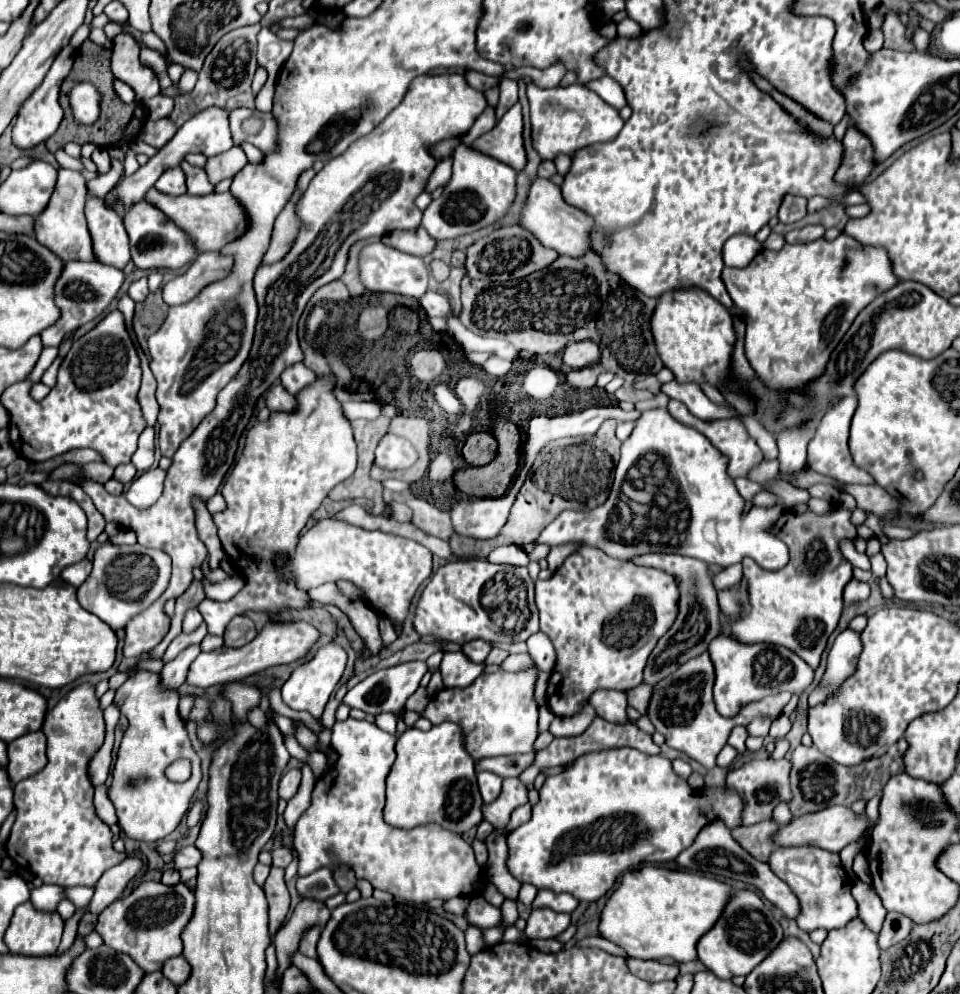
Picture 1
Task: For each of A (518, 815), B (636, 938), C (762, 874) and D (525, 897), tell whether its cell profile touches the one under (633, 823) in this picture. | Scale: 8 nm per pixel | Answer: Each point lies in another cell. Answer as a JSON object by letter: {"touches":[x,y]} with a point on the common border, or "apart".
{"A":{"touches":[522,823]},"B":{"touches":[630,868]},"C":{"touches":[701,830]},"D":{"touches":[531,884]}}

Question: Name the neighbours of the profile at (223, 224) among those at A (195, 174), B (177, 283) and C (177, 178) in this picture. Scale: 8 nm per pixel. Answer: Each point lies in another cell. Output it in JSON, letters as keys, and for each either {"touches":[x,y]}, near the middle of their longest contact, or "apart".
{"A":{"touches":[199,194]},"B":{"touches":[209,251]},"C":{"touches":[168,193]}}

